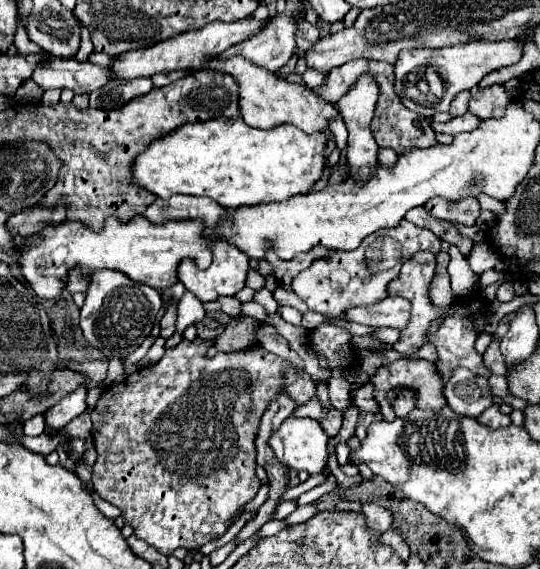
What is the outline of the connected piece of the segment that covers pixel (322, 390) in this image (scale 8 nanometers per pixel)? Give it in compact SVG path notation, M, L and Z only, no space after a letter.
M319 381L319 383L317 383L317 399L325 405L327 411L333 409L331 399L329 399L329 383L327 383L327 381Z

